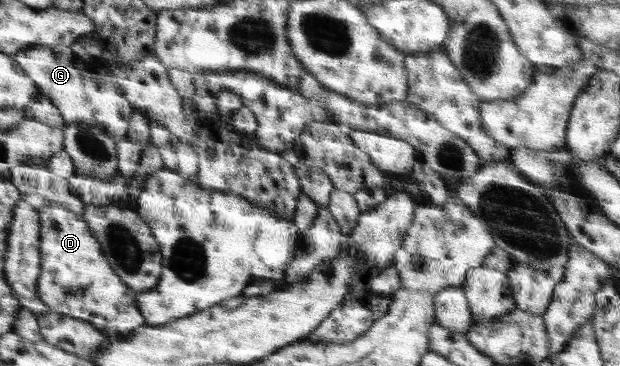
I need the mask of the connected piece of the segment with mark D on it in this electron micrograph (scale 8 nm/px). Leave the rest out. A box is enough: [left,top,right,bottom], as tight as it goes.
[36,206,147,341]

